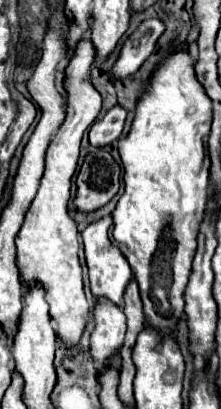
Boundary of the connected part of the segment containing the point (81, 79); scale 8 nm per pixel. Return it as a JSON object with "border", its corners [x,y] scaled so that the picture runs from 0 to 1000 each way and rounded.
{"border":[[[367,95],[294,164],[285,213],[303,227],[303,291],[240,335],[213,364],[213,408],[186,433],[186,457],[113,526],[113,545],[77,570],[77,653],[95,658],[95,682],[113,692],[186,687],[204,702],[204,736],[222,741],[222,770],[258,785],[249,814],[285,829],[303,848],[357,839],[394,785],[394,731],[376,716],[376,677],[357,643],[357,584],[348,545],[303,516],[321,477],[321,433],[357,394],[357,355],[376,325],[439,291],[457,271],[457,227],[412,198],[412,164],[430,154],[430,110],[412,95]]]}

